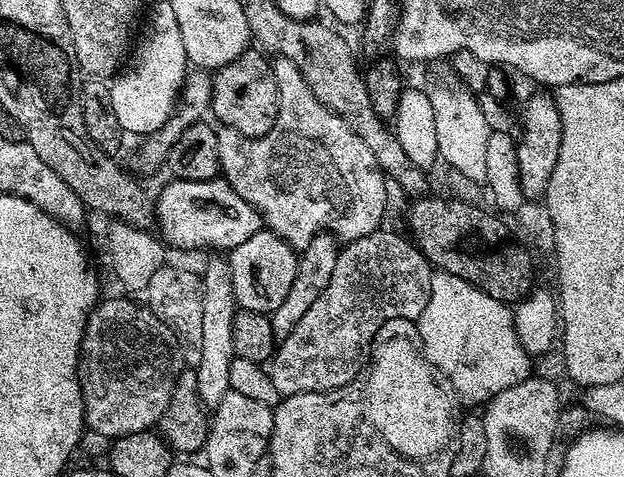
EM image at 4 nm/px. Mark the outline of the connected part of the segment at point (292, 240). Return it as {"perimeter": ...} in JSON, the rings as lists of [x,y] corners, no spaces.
{"perimeter":[[[276,56],[272,60],[272,69],[274,70],[274,82],[278,82],[278,118],[274,122],[274,126],[270,126],[270,130],[266,134],[257,137],[243,136],[233,128],[223,126],[216,128],[216,137],[220,139],[218,162],[223,180],[242,198],[246,198],[246,202],[250,202],[250,206],[256,208],[256,211],[260,213],[263,227],[267,231],[273,232],[275,236],[282,238],[291,248],[297,250],[305,249],[310,241],[320,233],[331,233],[340,242],[351,242],[377,231],[383,225],[380,223],[384,220],[384,207],[388,204],[389,181],[381,172],[370,146],[366,146],[366,142],[362,142],[362,138],[358,138],[358,134],[354,134],[354,130],[342,117],[331,112],[326,106],[322,106],[322,102],[318,102],[318,98],[314,98],[314,90],[310,90],[306,78],[302,78],[302,70],[298,70],[298,66],[294,66],[294,62],[290,62],[290,58]]]}

